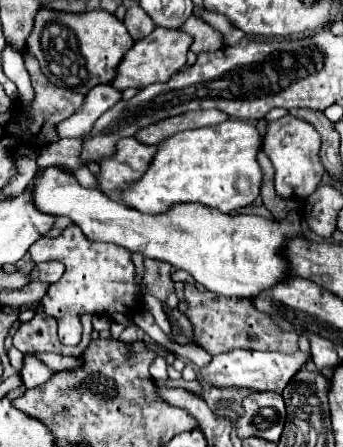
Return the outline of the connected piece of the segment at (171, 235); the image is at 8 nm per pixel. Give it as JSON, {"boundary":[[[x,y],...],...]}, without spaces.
{"boundary":[[[57,166],[43,168],[41,172],[35,174],[33,184],[29,186],[33,204],[37,206],[39,212],[51,214],[51,216],[67,216],[75,226],[83,230],[83,234],[93,240],[93,242],[109,242],[117,244],[123,248],[129,248],[131,252],[137,252],[145,258],[153,260],[163,260],[169,262],[171,266],[189,272],[197,284],[205,286],[207,290],[223,296],[241,296],[241,298],[251,298],[253,294],[267,290],[271,284],[281,282],[289,274],[289,266],[281,256],[281,248],[285,242],[293,236],[301,236],[301,226],[299,224],[289,224],[289,222],[273,222],[265,220],[261,216],[241,216],[241,214],[221,214],[217,210],[211,210],[201,204],[173,204],[167,212],[163,214],[145,214],[139,210],[133,210],[125,204],[119,204],[105,196],[99,190],[85,188],[77,182],[73,174],[67,170],[59,170]]]}

